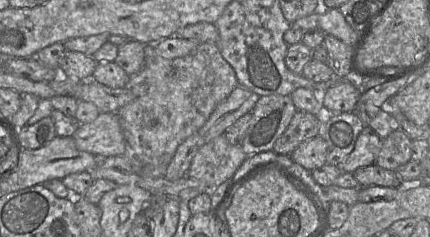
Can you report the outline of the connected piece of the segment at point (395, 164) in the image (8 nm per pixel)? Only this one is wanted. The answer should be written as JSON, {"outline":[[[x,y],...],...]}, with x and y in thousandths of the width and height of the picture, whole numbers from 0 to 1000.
{"outline":[[[919,540],[891,586],[872,692],[921,722],[956,675],[958,595],[937,549]]]}

